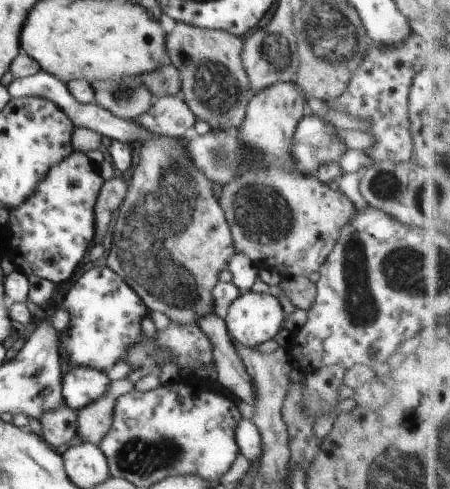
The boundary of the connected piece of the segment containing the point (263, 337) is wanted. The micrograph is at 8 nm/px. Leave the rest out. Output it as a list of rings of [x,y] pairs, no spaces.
[[[269,293],[241,294],[228,308],[225,324],[233,344],[256,348],[273,339],[286,320],[280,302]]]

